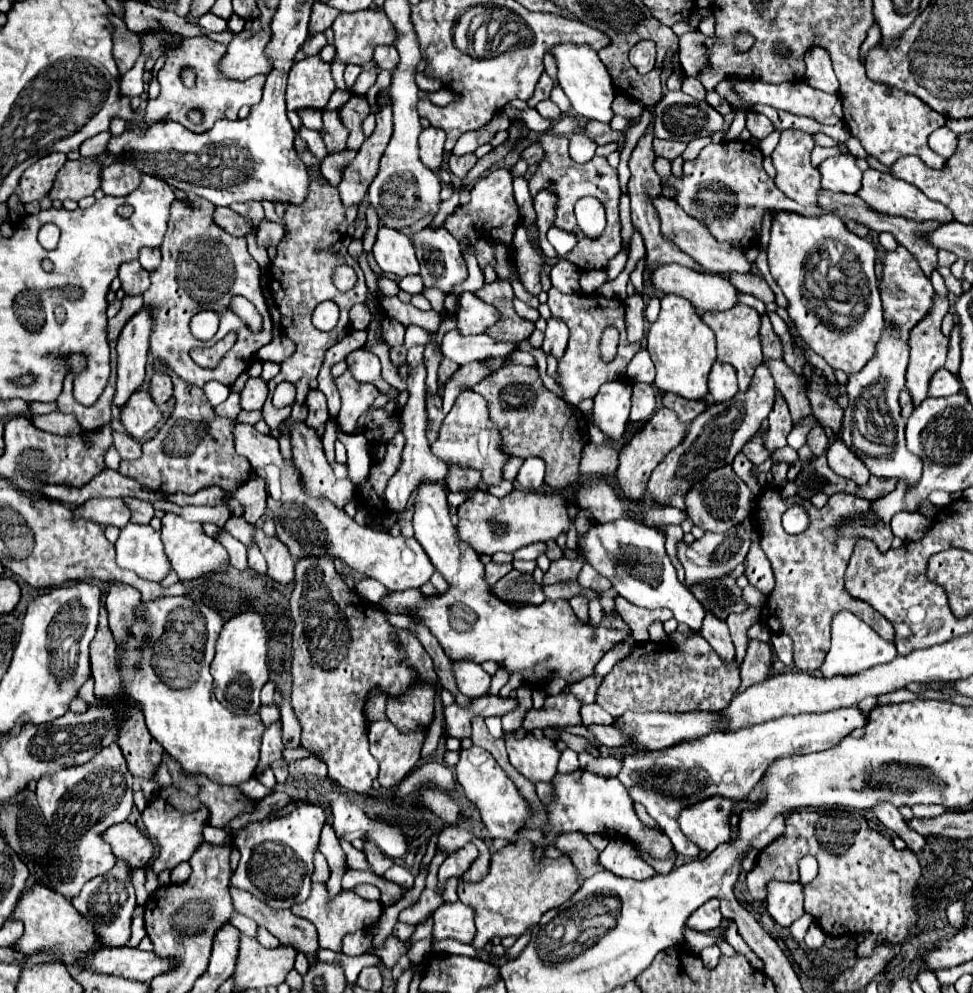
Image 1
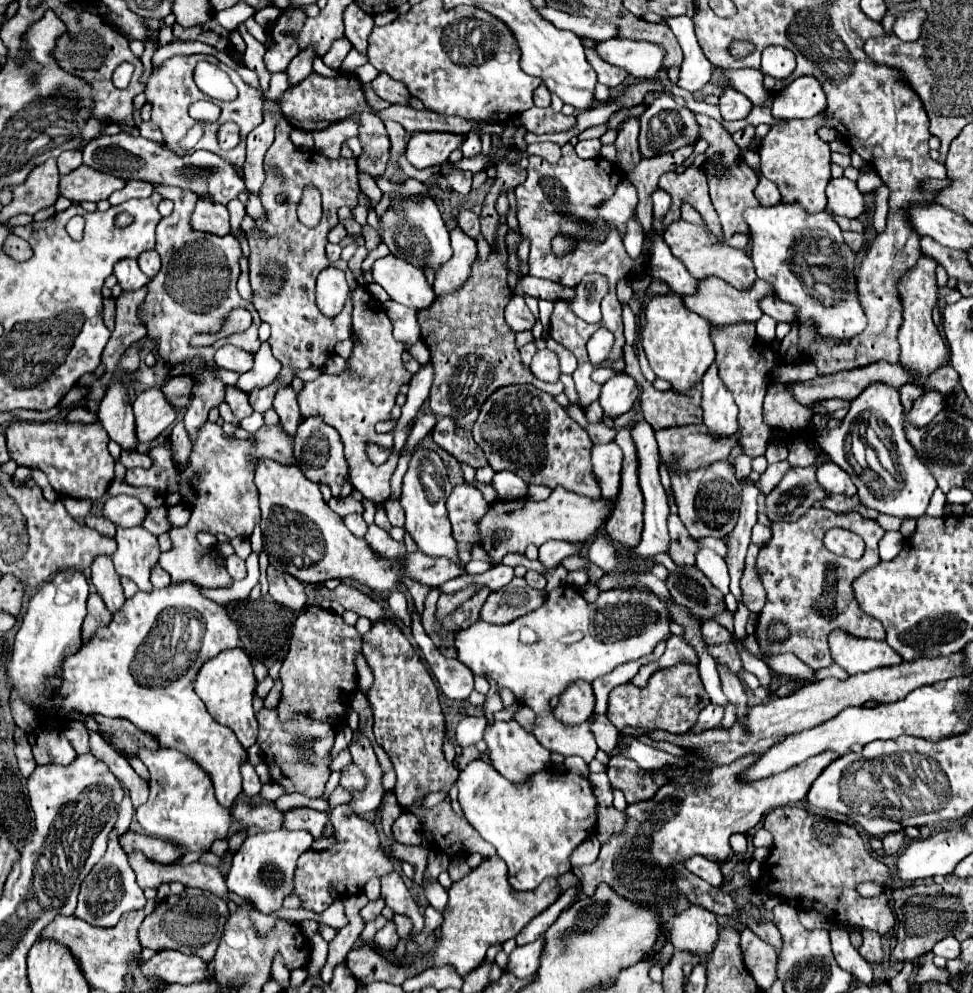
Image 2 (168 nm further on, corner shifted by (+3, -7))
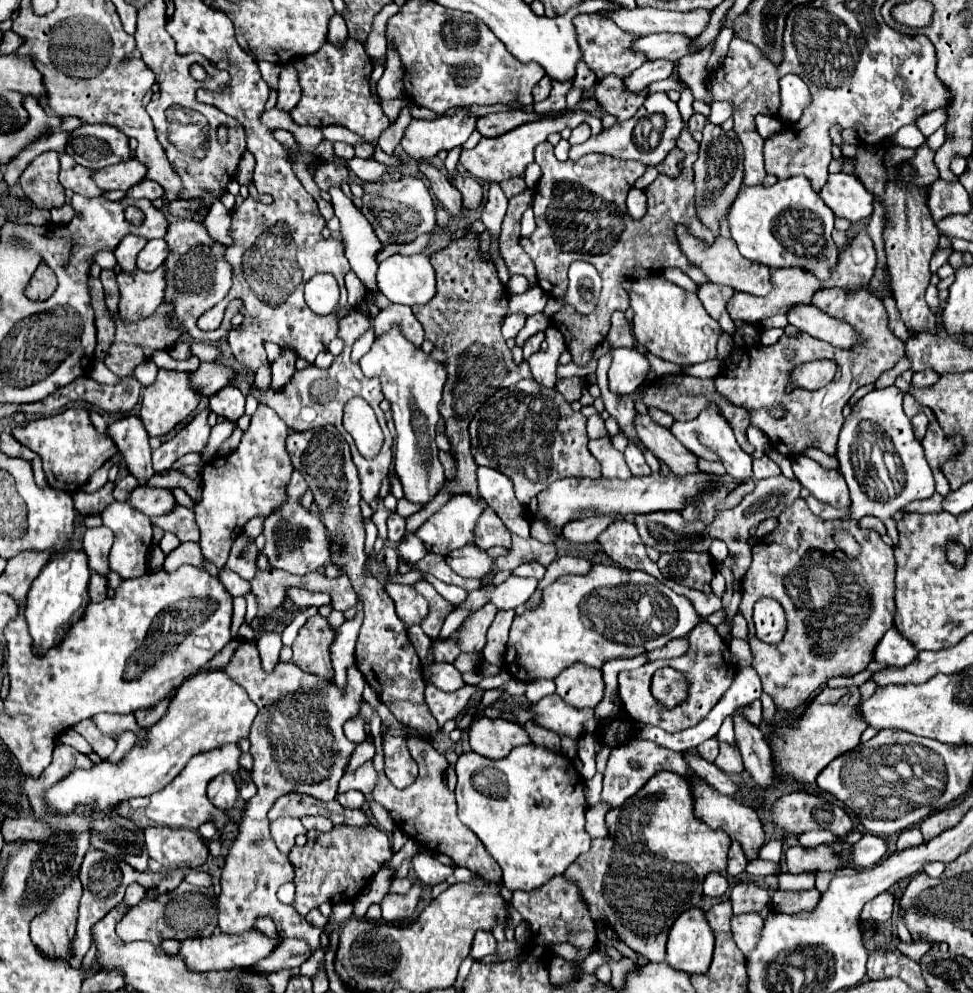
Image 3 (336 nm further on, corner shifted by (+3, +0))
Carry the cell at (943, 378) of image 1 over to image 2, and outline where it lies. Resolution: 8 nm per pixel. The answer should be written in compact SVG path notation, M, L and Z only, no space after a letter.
M925 390L913 402L913 410L907 414L907 420L913 422L915 426L927 426L927 422L931 422L935 418L935 414L939 414L943 408L945 408L943 394L939 394L935 390Z

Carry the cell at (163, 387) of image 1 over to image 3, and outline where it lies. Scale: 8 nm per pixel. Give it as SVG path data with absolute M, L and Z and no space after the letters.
M211 361L211 363L201 363L199 369L191 373L191 383L201 395L211 397L223 387L227 387L233 377L235 369L223 365L221 361Z

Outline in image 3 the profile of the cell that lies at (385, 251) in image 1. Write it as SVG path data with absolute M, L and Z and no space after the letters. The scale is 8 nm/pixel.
M391 255L379 263L377 283L391 303L417 305L435 297L435 271L425 255Z

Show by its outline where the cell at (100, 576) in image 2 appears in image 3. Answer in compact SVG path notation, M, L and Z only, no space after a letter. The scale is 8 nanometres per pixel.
M99 525L99 527L93 527L93 529L85 531L83 549L89 555L89 567L91 567L91 571L107 575L111 545L113 545L113 533L111 533L109 527Z

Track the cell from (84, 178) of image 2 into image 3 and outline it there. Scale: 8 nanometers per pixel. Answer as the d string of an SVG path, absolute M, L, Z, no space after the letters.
M131 157L119 165L111 165L111 167L105 167L103 171L95 171L93 179L105 191L113 191L113 189L127 191L135 183L143 181L145 173L147 173L147 169L143 167L143 163L139 163L135 157Z

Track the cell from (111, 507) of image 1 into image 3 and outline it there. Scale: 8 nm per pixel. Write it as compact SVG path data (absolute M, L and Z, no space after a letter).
M137 487L135 491L129 493L127 499L137 511L155 517L155 515L167 515L167 511L173 511L177 507L177 501L173 497L171 489L161 489L161 487Z

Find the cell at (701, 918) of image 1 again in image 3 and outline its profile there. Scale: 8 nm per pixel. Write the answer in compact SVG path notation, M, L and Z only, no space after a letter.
M691 909L679 915L669 931L665 963L687 975L707 973L713 955L713 931L705 921L703 909Z

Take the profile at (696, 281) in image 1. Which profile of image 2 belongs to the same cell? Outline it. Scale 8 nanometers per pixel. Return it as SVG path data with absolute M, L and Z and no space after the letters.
M701 278L697 282L695 294L685 294L681 298L689 310L703 316L715 326L723 326L723 324L737 324L737 322L757 322L763 314L757 302L767 294L773 294L773 288L765 280L757 280L755 286L751 286L751 290L735 290L733 286L727 286L727 282L719 278Z

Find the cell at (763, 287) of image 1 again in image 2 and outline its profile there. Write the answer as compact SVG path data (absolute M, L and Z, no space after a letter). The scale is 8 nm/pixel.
M775 296L761 298L761 300L759 300L759 306L761 306L761 310L763 310L767 316L775 318L777 322L793 322L793 320L797 320L795 308L793 308L791 304L787 304L787 302L781 302L781 300L775 298Z

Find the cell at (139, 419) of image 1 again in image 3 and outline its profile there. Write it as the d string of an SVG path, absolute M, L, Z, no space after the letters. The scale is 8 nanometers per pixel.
M161 369L155 383L145 387L143 391L143 401L141 401L141 421L151 437L163 437L169 433L177 423L187 419L195 407L199 405L199 393L193 391L189 373L179 373L179 371L165 371Z

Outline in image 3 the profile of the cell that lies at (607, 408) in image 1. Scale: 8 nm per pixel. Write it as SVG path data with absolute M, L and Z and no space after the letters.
M637 347L633 349L613 349L613 363L609 369L609 389L617 395L631 395L639 389L639 385L647 379L651 369L645 353Z

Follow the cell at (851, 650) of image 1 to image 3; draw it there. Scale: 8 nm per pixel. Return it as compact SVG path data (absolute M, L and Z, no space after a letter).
M891 627L881 643L875 649L875 661L885 663L889 667L905 667L909 663L913 663L917 659L919 651L903 637L899 635L899 631L895 631L895 627Z

